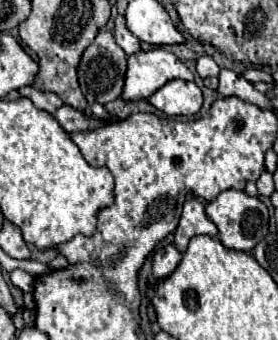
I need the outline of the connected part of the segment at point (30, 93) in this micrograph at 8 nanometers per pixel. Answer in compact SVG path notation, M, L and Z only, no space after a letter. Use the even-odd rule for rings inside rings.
M27 85L27 87L21 87L19 93L23 97L27 97L27 99L31 99L35 103L35 107L39 107L39 109L43 109L47 113L53 113L57 107L61 107L61 99L51 91L39 91L39 89Z

